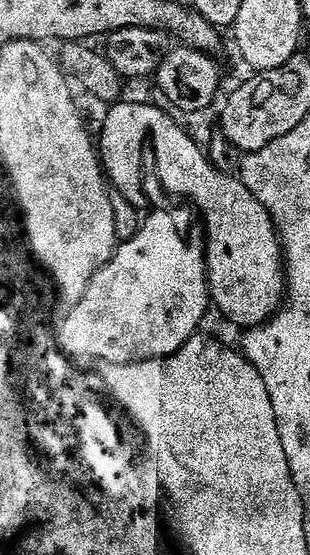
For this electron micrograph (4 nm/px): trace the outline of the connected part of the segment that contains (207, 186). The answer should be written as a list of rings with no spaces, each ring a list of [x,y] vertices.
[[[119,100],[110,107],[107,119],[103,122],[103,131],[97,134],[97,149],[106,177],[110,185],[137,207],[143,203],[143,161],[147,150],[155,161],[155,174],[159,182],[171,194],[180,194],[188,198],[203,213],[203,222],[207,225],[205,253],[207,256],[207,286],[211,289],[211,302],[232,322],[242,328],[258,328],[270,320],[285,302],[285,263],[283,243],[275,228],[271,214],[245,188],[242,177],[234,174],[222,174],[211,163],[204,147],[195,143],[182,127],[178,126],[166,109],[158,110],[147,102],[125,102]]]

